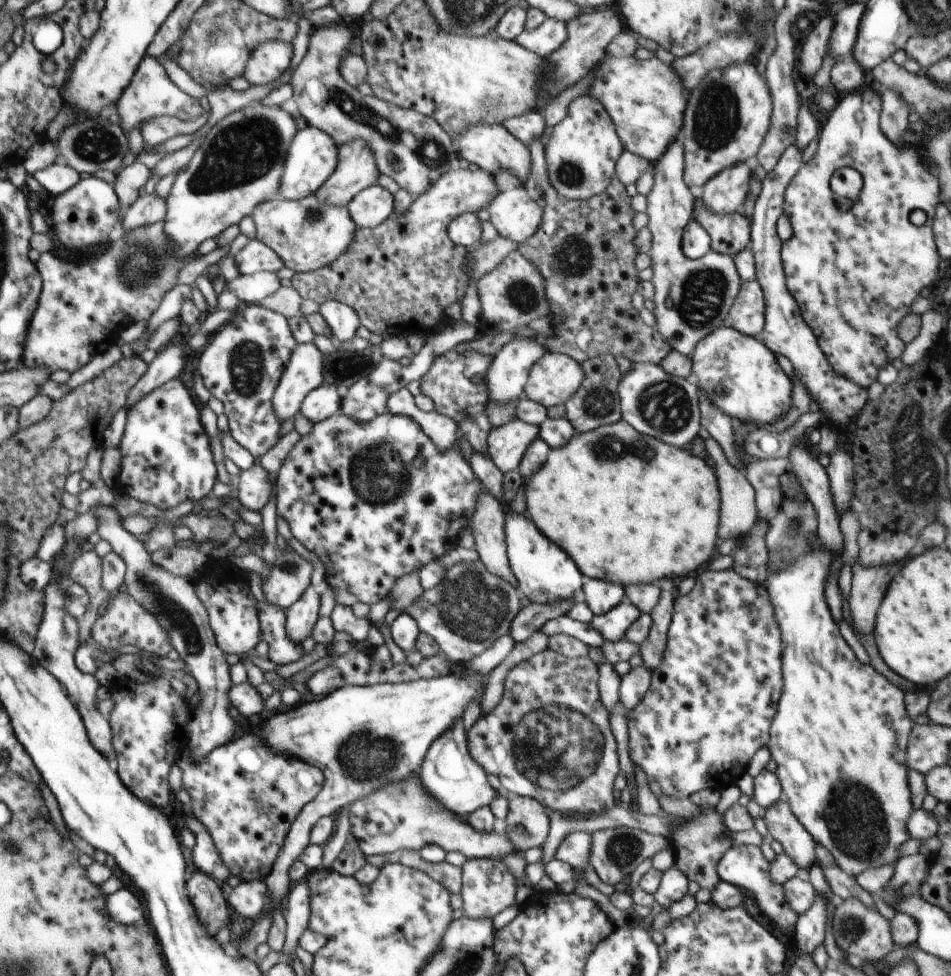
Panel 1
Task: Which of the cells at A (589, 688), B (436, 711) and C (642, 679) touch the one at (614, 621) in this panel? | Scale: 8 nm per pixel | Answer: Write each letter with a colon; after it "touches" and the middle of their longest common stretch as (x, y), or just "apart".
A: apart
B: apart
C: apart

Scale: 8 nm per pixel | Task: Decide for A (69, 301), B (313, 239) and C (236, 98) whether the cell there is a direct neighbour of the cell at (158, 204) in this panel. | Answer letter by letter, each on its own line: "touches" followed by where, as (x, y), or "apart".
A: touches (144, 225)
B: apart
C: apart

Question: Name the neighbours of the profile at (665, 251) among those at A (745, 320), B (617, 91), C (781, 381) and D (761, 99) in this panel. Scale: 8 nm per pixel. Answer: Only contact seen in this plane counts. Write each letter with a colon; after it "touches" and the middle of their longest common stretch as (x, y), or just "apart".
A: touches (734, 298)
B: touches (667, 149)
C: touches (702, 338)
D: touches (683, 168)

